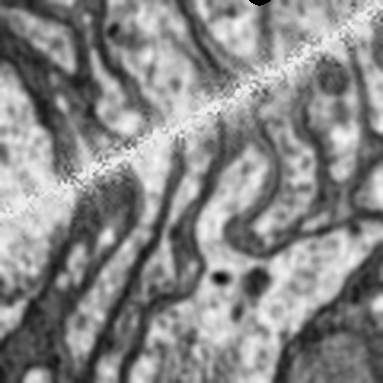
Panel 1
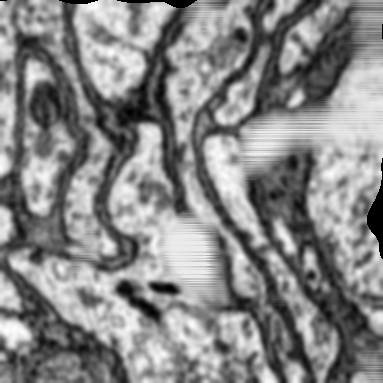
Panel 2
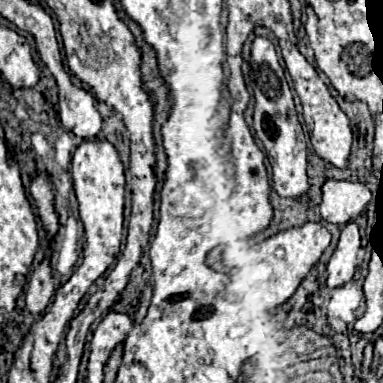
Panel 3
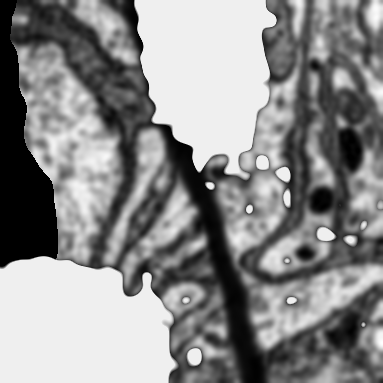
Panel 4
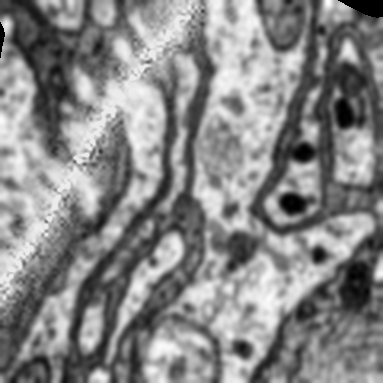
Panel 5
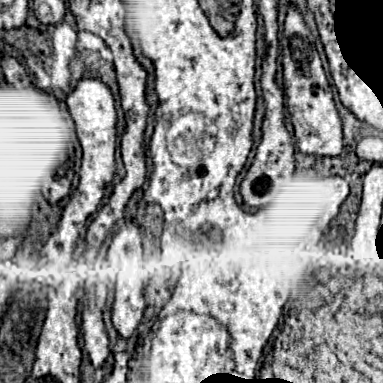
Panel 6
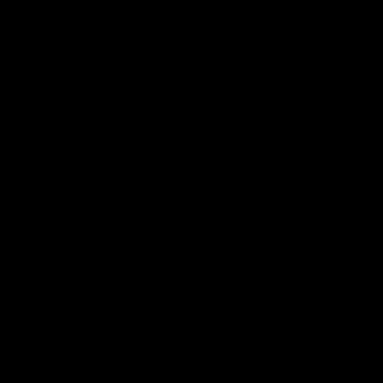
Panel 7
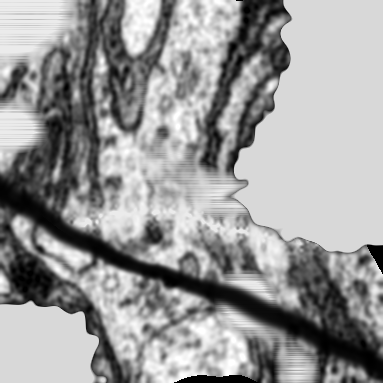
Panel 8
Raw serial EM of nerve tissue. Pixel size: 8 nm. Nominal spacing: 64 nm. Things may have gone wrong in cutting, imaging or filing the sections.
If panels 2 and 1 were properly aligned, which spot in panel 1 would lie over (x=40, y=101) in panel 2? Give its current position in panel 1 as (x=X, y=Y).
(x=339, y=76)

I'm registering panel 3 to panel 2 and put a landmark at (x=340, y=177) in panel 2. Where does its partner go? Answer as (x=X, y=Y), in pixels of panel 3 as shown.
(x=3, y=210)

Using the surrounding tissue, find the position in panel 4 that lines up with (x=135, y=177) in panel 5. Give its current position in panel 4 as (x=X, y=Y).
(x=158, y=219)

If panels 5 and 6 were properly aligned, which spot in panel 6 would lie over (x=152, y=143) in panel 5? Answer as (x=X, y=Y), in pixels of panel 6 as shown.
(x=104, y=140)

